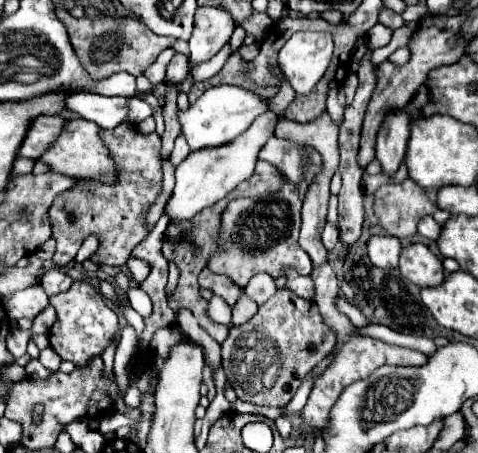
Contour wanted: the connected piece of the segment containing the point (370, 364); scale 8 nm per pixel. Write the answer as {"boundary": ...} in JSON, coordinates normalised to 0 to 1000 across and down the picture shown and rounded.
{"boundary":[[[676,585],[667,594],[655,594],[651,603],[655,620],[659,620],[659,669],[672,687],[672,700],[676,709],[684,709],[684,717],[692,717],[701,726],[701,740],[705,740],[705,762],[697,770],[697,792],[688,801],[688,810],[667,828],[659,832],[655,841],[655,854],[651,854],[651,868],[646,868],[646,881],[638,890],[638,898],[630,903],[630,925],[638,938],[651,938],[651,943],[676,943],[684,938],[688,929],[688,912],[692,912],[692,898],[701,894],[701,885],[709,881],[713,863],[743,845],[743,841],[755,841],[759,832],[776,828],[776,819],[801,810],[801,806],[843,806],[843,810],[877,810],[877,806],[889,806],[889,797],[897,792],[893,784],[868,775],[868,770],[847,770],[847,766],[826,766],[826,762],[810,762],[793,748],[780,748],[780,744],[768,744],[768,740],[751,740],[747,735],[747,722],[730,709],[726,695],[718,695],[709,682],[705,682],[705,651],[709,651],[709,620],[705,620],[705,607],[701,598],[688,589],[688,585]]]}

